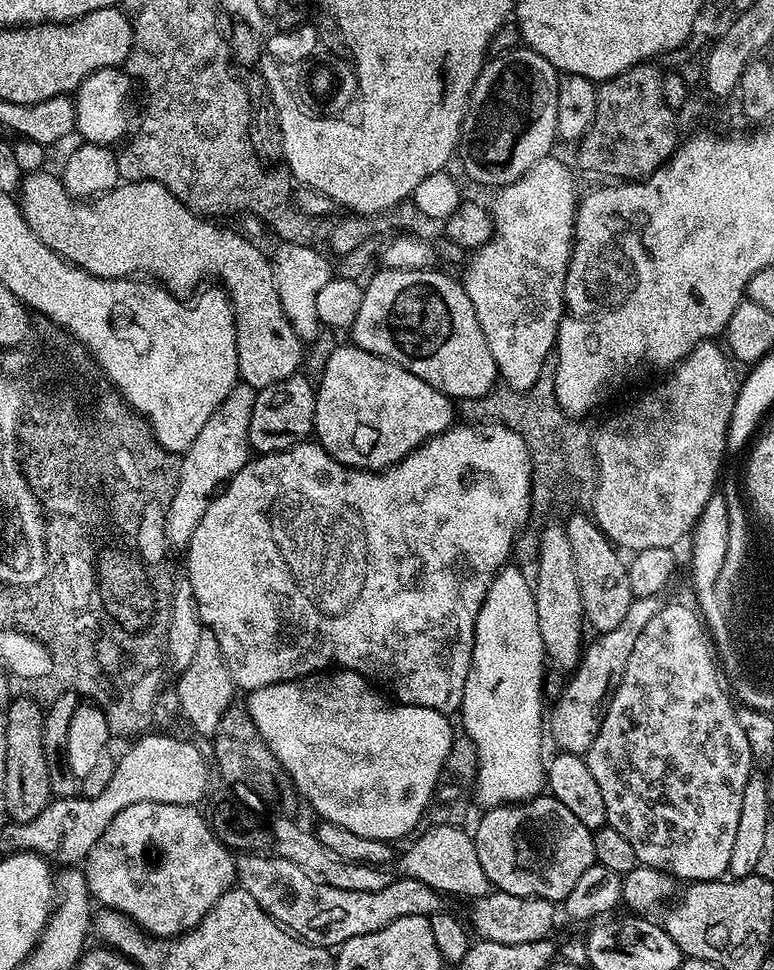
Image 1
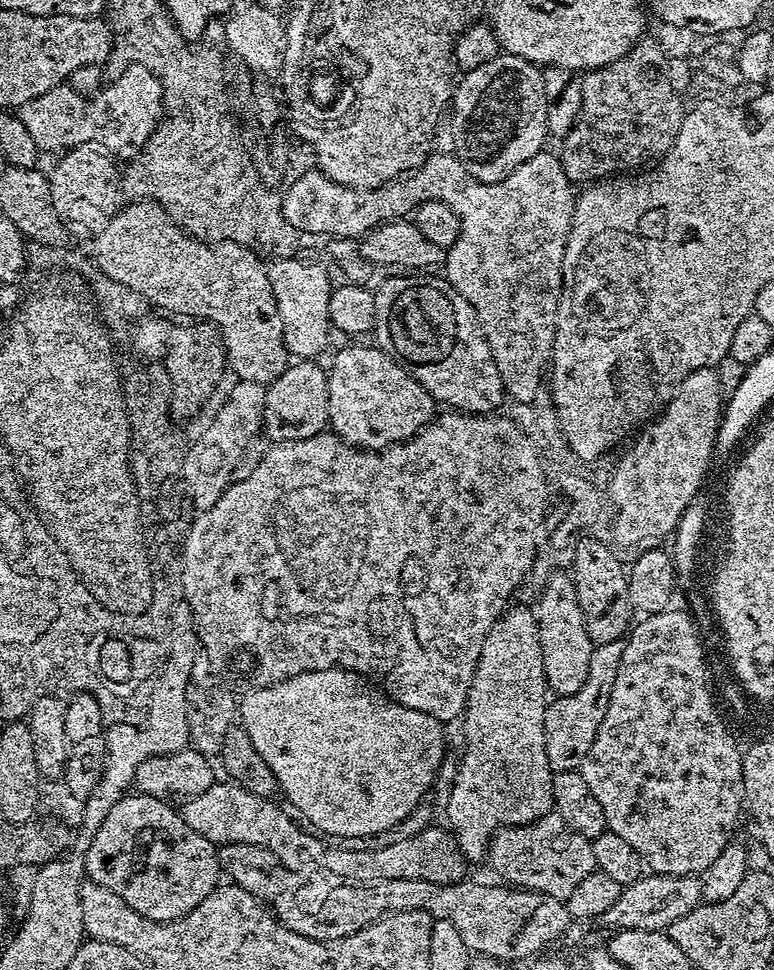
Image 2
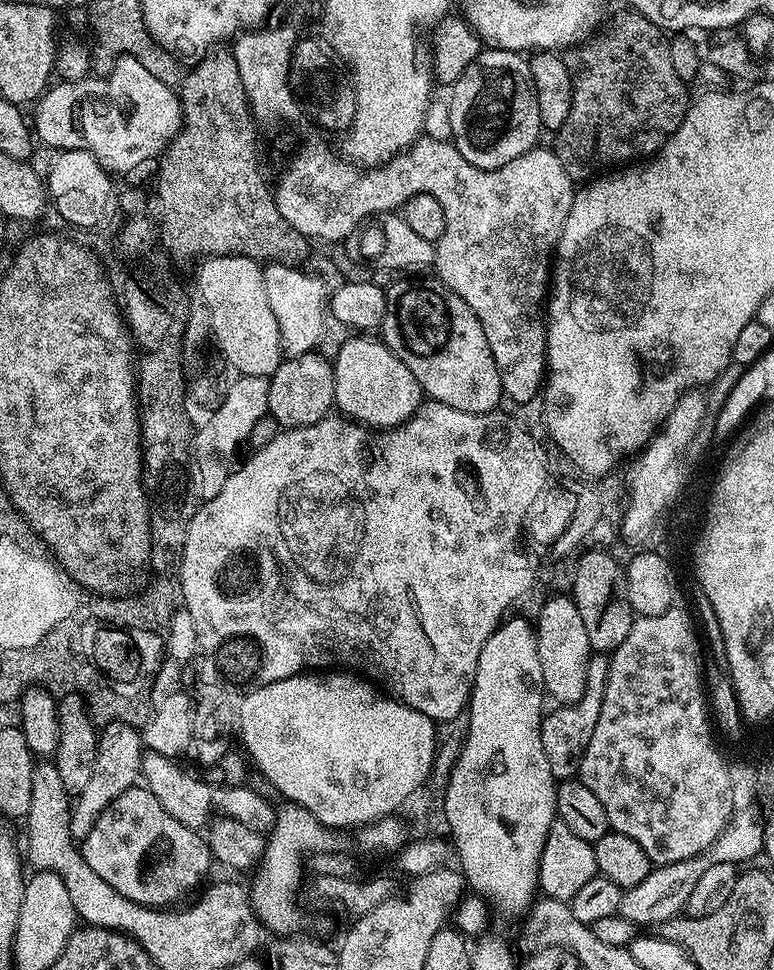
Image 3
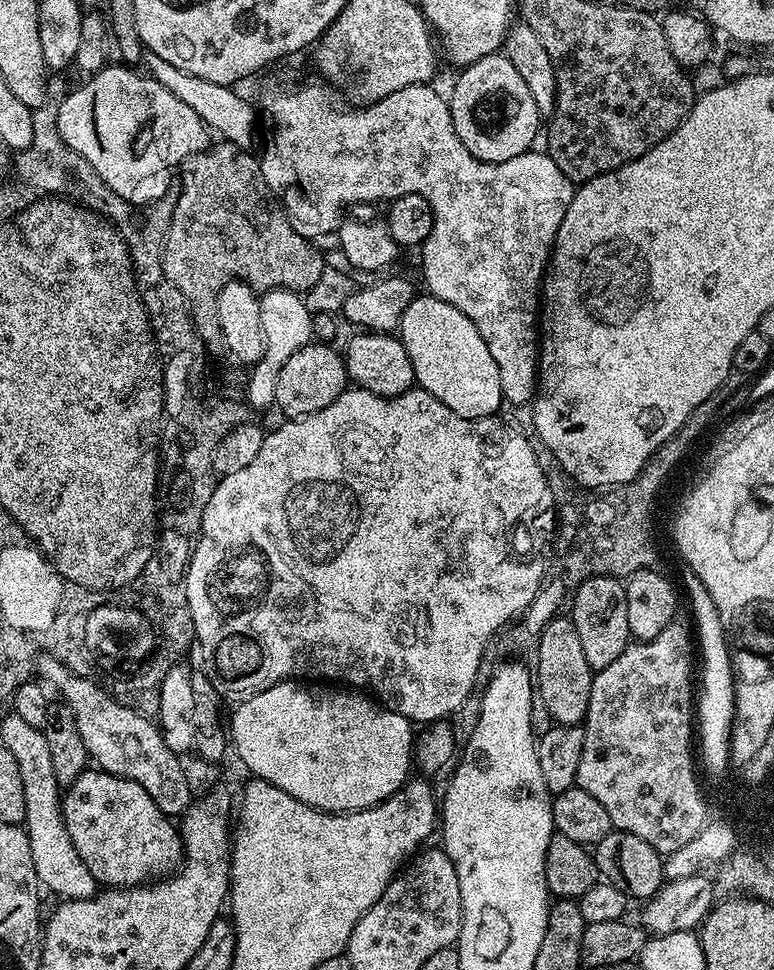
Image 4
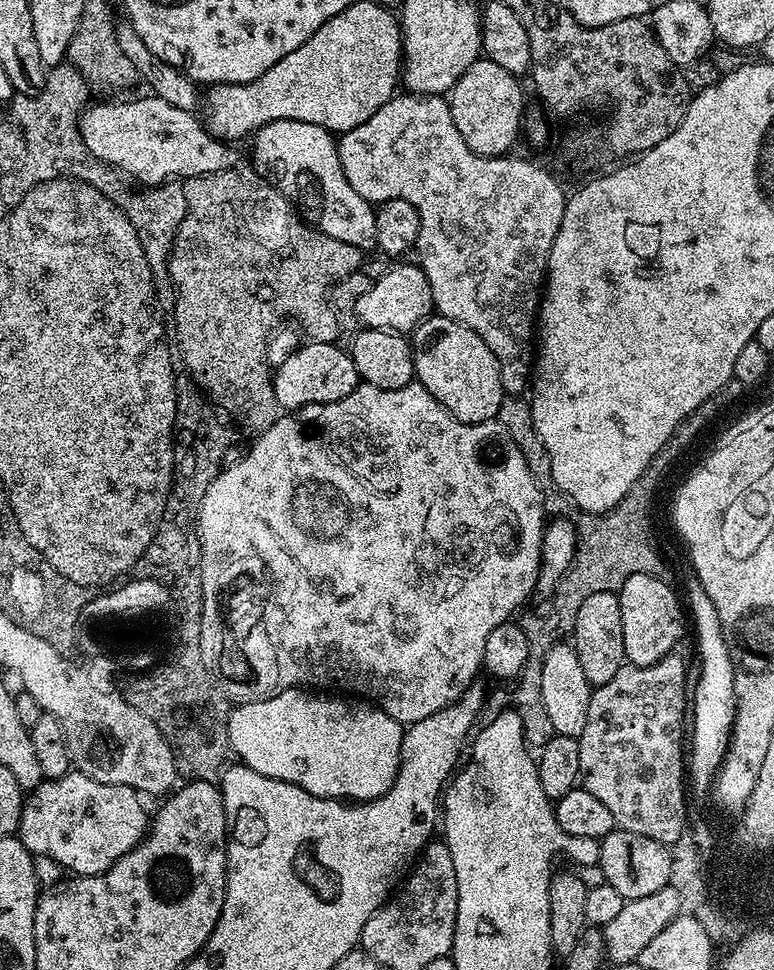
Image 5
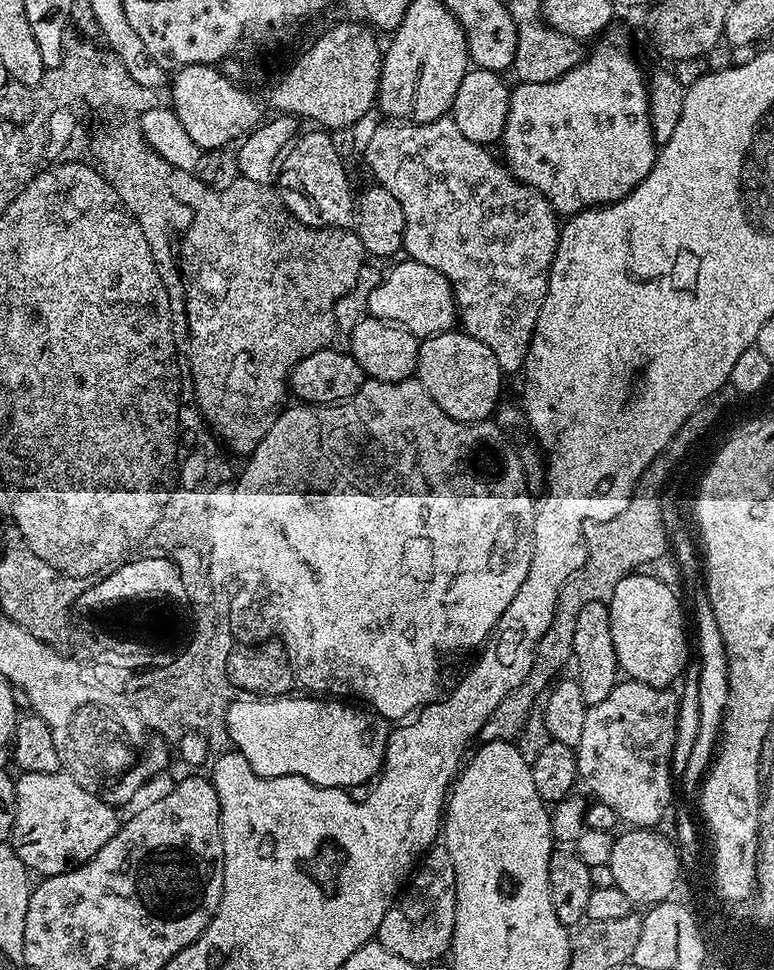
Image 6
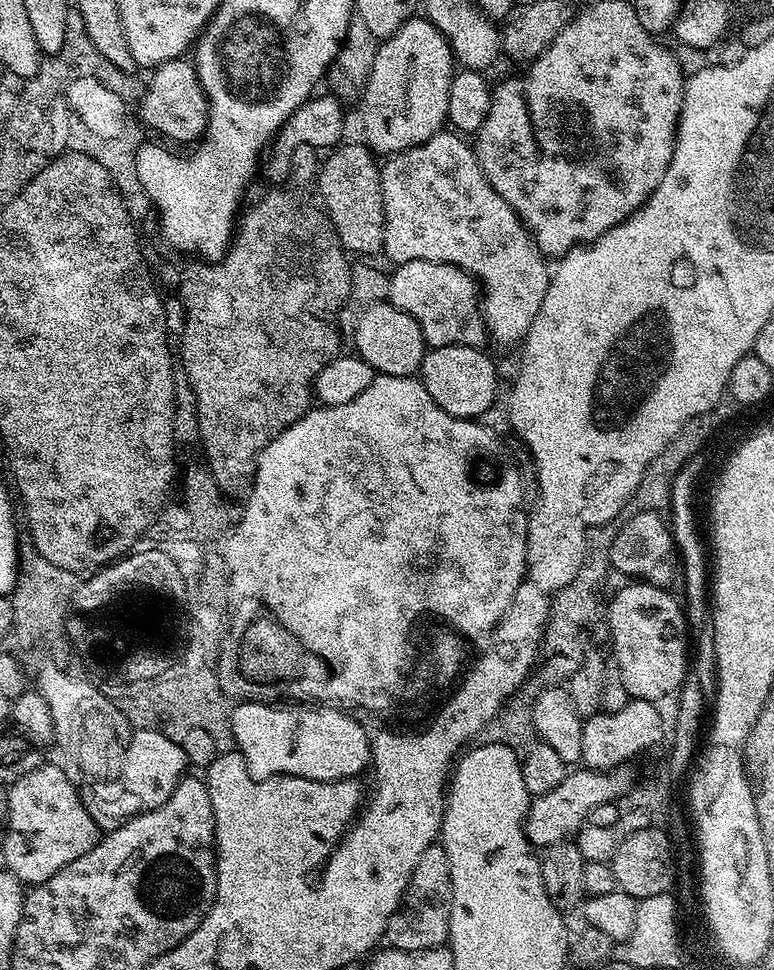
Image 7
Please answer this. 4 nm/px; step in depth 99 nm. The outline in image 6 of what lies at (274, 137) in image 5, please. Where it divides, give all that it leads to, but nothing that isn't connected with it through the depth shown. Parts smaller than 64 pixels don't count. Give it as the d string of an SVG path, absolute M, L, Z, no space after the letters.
M324 130L297 135L285 151L279 165L274 187L281 202L298 222L311 228L352 228L356 218L357 197L344 169L344 160Z

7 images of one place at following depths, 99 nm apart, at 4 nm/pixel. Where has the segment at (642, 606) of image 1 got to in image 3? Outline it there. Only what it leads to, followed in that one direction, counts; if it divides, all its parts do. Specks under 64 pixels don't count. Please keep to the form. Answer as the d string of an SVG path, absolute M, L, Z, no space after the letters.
M604 654L593 655L588 662L586 690L577 704L553 707L553 712L540 721L542 734L542 751L546 753L546 762L550 765L550 774L557 780L571 780L580 771L582 754L586 754L586 746L590 746L590 738L594 734L594 725L598 722L598 710L602 708L602 694L606 684L609 657Z

